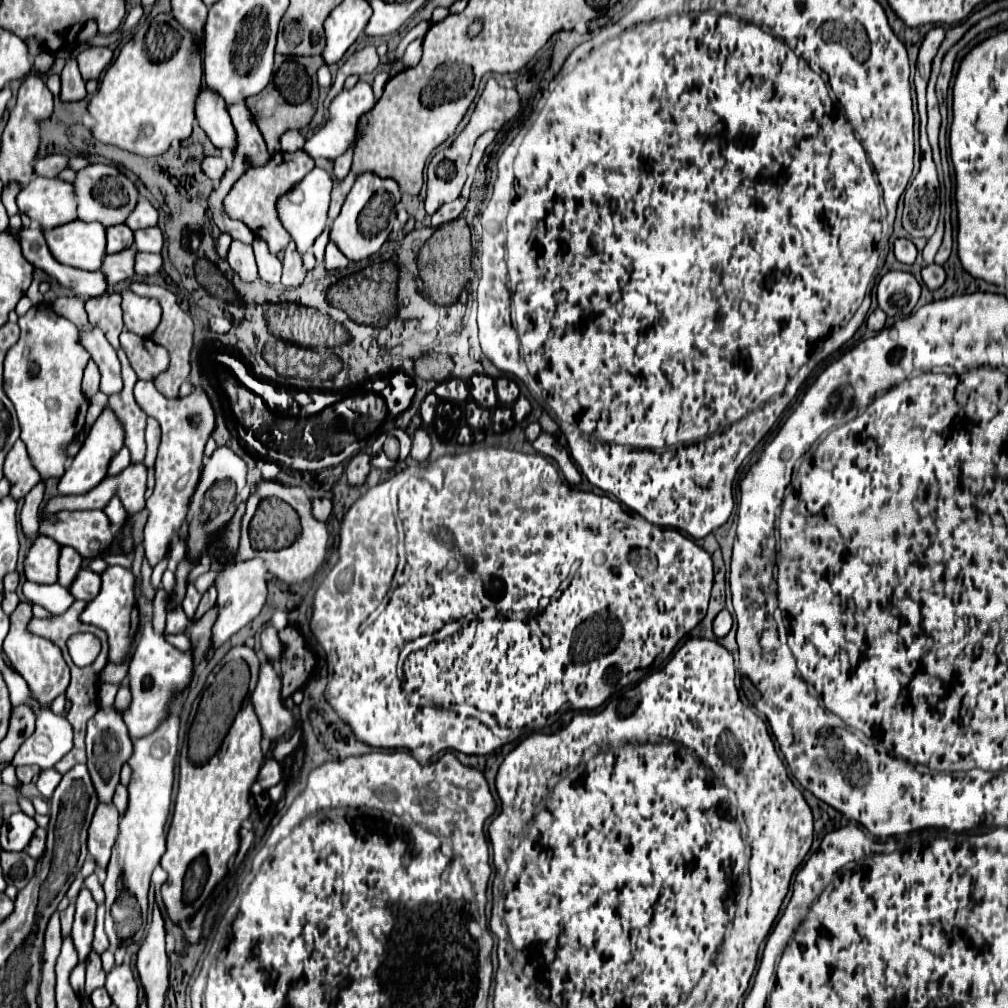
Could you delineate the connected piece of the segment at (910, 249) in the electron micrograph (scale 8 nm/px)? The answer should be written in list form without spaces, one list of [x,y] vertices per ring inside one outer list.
[[[898,238],[894,242],[894,254],[896,254],[898,262],[914,264],[914,260],[916,260],[916,246],[910,240],[906,240],[906,238]]]

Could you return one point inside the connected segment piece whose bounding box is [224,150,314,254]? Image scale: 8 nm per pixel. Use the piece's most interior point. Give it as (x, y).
(252, 200)

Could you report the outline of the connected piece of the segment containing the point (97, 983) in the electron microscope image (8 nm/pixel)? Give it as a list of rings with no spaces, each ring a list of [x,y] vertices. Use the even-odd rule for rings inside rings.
[[[92,952],[88,956],[88,962],[86,962],[86,988],[84,988],[86,996],[90,996],[96,988],[102,988],[104,980],[106,980],[106,972],[102,970],[100,956]]]

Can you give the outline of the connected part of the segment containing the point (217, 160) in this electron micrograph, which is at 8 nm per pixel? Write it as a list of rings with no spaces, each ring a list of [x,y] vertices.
[[[204,156],[202,162],[200,162],[202,172],[204,172],[214,184],[218,184],[218,180],[222,178],[220,174],[224,174],[226,166],[228,166],[228,162],[226,162],[224,158],[220,158],[220,156]]]

